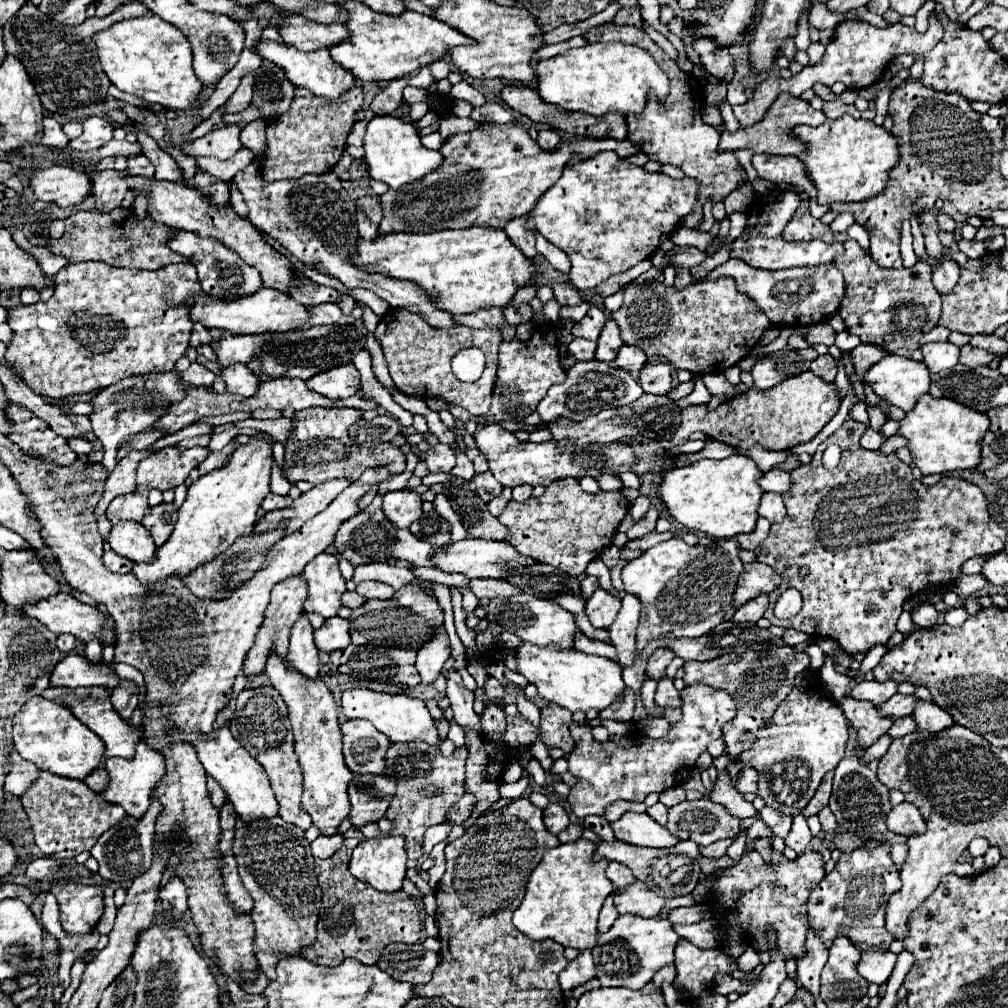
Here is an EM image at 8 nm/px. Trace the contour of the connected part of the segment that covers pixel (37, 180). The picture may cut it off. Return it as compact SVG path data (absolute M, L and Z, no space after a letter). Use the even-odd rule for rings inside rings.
M61 164L37 170L31 176L31 188L39 200L55 202L61 208L77 206L93 194L93 182L83 170Z

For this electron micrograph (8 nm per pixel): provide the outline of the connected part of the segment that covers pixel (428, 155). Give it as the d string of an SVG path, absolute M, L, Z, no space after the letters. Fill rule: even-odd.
M373 116L371 122L367 124L365 132L365 162L369 176L373 180L385 182L389 188L401 188L403 184L415 182L429 172L435 172L443 156L439 150L429 150L421 144L421 138L417 134L417 128L411 122L405 122L397 116Z

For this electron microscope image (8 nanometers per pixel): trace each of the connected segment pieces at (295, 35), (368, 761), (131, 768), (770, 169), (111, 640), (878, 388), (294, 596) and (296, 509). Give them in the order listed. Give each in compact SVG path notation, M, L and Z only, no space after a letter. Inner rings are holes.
M281 10L285 16L285 24L279 28L283 42L295 46L297 50L317 50L323 46L333 46L339 42L349 40L349 32L343 24L317 24L299 14L291 14Z
M347 720L341 724L343 754L351 772L381 774L391 740L367 720Z
M137 742L135 758L125 760L125 758L107 758L105 768L111 776L111 786L103 792L103 798L107 802L115 802L125 808L125 812L133 818L141 818L151 802L151 790L155 790L155 782L163 778L163 754L157 750L151 750L147 742Z
M753 154L751 158L753 168L757 170L759 178L769 180L773 184L793 184L807 192L810 198L809 212L817 219L820 219L830 208L829 205L820 205L817 203L817 190L815 184L811 182L803 162L795 156L771 156L771 154Z
M59 592L57 596L51 596L49 600L45 602L37 602L37 604L27 604L23 610L23 616L27 618L37 618L39 622L43 622L53 634L61 634L61 632L69 632L73 636L77 636L81 642L89 642L91 638L101 638L103 644L115 644L117 642L117 634L115 630L109 626L107 622L107 614L99 608L93 608L93 606L87 606L83 602L79 602L75 596L67 594L67 592Z
M891 354L871 366L865 382L871 382L877 396L909 412L923 394L929 394L931 372L923 362Z
M295 574L295 578L285 578L283 582L275 584L273 592L271 592L271 602L267 606L267 612L265 612L265 618L263 618L263 624L257 632L257 638L255 638L255 644L251 646L249 654L247 654L247 660L245 660L245 676L255 676L259 672L263 672L265 668L265 660L269 656L271 650L277 650L279 656L285 656L287 654L287 646L289 646L289 630L293 626L293 622L303 614L303 602L307 598L307 582L303 582L303 576L301 574Z
M341 478L341 480L327 480L323 484L317 484L309 492L303 492L297 500L293 500L293 504L289 508L267 512L257 522L253 532L259 534L259 532L273 530L277 526L283 526L287 530L287 534L295 532L295 530L299 530L299 526L303 526L315 514L325 510L349 484L351 482L347 482L345 478Z

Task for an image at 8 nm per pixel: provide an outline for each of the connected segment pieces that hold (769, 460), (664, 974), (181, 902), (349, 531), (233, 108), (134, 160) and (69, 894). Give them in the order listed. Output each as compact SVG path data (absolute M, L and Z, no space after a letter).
M753 446L753 448L749 448L747 456L755 460L755 464L759 466L759 470L767 472L775 464L781 464L789 454L785 454L785 452L771 452L771 450L765 450L763 446Z
M671 964L671 966L663 968L663 970L659 970L651 982L653 982L657 988L661 988L665 982L673 982L673 980L675 980L675 966Z
M171 878L161 890L159 898L163 902L163 910L169 920L179 920L187 910L187 886L183 886L183 878Z
M375 496L373 502L365 510L361 510L353 518L349 518L349 522L345 522L339 528L339 532L335 536L335 548L353 566L369 564L369 562L387 562L387 558L391 556L393 546L395 546L395 532L397 532L397 526L385 518L385 514L381 510L381 498Z
M247 74L247 76L241 78L235 94L225 104L225 112L237 114L237 112L243 112L249 106L249 102L251 102L251 80L253 80L253 74Z
M143 154L129 156L127 158L127 170L135 176L145 176L145 178L153 178L153 172L155 172L153 164Z
M65 884L57 890L61 926L67 934L93 932L103 914L103 892L89 884Z

